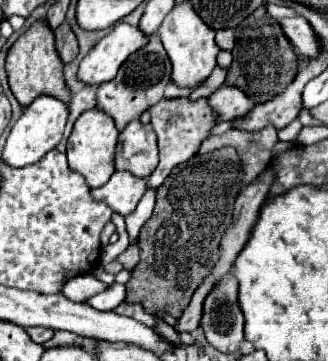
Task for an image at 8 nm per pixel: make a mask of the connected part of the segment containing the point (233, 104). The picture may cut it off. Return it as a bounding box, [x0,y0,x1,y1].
[208,86,254,122]

